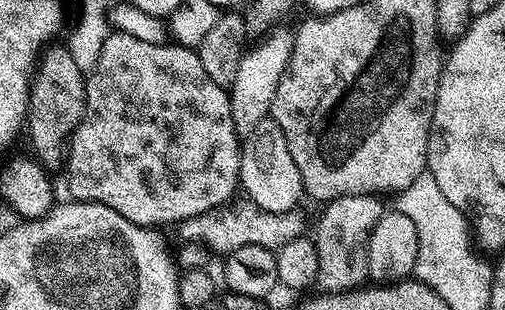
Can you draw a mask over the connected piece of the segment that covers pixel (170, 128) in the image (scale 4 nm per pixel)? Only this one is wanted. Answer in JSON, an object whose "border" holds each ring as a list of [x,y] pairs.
{"border":[[[110,31],[103,42],[102,53],[99,54],[96,66],[88,73],[85,82],[85,113],[67,145],[70,197],[73,200],[107,206],[115,210],[115,214],[123,214],[127,222],[135,222],[141,228],[157,230],[162,227],[160,224],[176,226],[187,218],[195,218],[212,208],[228,205],[236,197],[233,195],[239,192],[241,182],[241,145],[235,122],[231,118],[228,91],[211,82],[211,74],[203,70],[203,62],[197,57],[194,49],[183,48],[176,42],[152,44],[139,38],[131,38],[131,34]]]}

